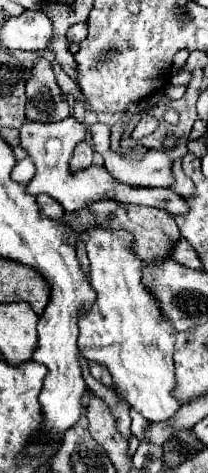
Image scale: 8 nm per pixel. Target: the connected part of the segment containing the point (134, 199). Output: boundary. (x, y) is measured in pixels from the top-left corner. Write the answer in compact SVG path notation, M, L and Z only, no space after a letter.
M68 117L58 123L38 123L38 121L28 121L28 119L24 121L24 125L20 127L20 147L28 153L28 157L36 165L36 175L26 185L30 195L46 193L46 195L54 197L66 211L84 209L88 203L98 201L98 199L116 199L122 203L158 207L172 215L188 213L188 205L174 191L162 189L162 187L124 185L122 181L116 181L108 173L108 169L104 169L104 165L92 165L82 171L72 171L68 161L72 159L72 151L74 151L76 143L80 143L82 139L86 139L86 127L82 123L78 123L74 117Z

